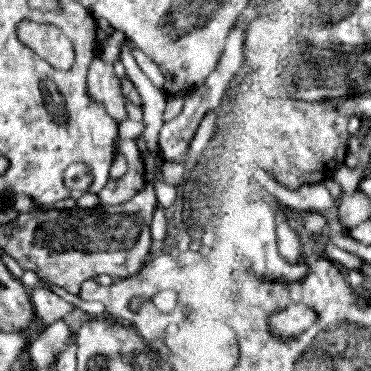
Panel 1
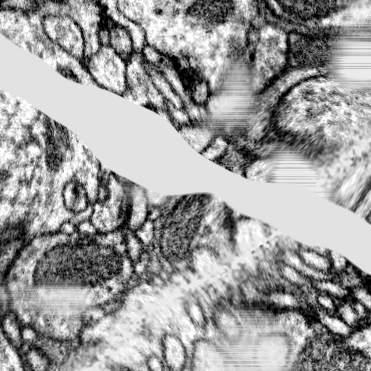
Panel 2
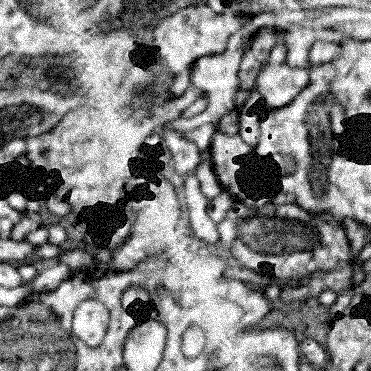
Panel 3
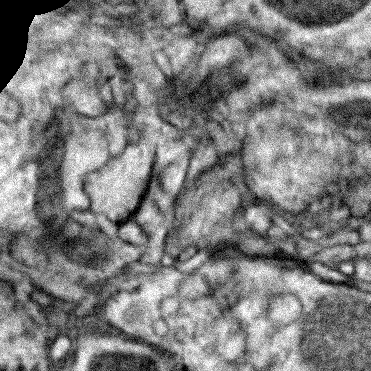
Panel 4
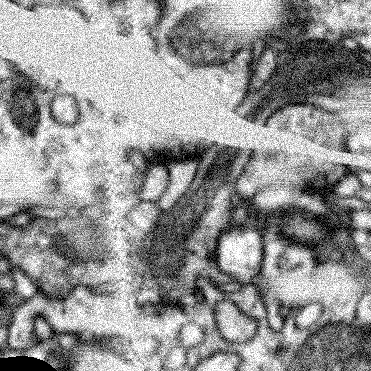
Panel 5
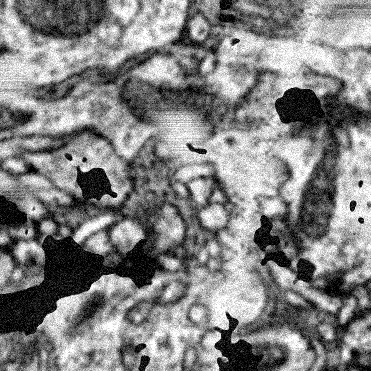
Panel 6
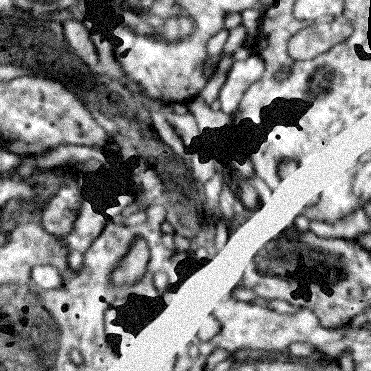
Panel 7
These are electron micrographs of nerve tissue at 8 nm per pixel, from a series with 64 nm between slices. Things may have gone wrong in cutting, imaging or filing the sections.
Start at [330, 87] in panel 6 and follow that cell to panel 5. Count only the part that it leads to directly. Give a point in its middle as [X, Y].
[207, 54]

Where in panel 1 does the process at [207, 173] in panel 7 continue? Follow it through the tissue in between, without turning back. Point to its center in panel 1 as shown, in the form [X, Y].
[170, 173]

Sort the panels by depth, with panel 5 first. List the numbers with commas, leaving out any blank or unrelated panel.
5, 7, 1, 2, 3, 4, 6

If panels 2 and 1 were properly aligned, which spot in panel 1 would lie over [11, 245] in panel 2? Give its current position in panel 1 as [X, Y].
[5, 218]

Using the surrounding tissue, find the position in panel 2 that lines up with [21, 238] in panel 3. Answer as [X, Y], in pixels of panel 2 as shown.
[322, 265]

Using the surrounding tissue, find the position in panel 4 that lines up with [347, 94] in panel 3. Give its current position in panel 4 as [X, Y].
[30, 104]

